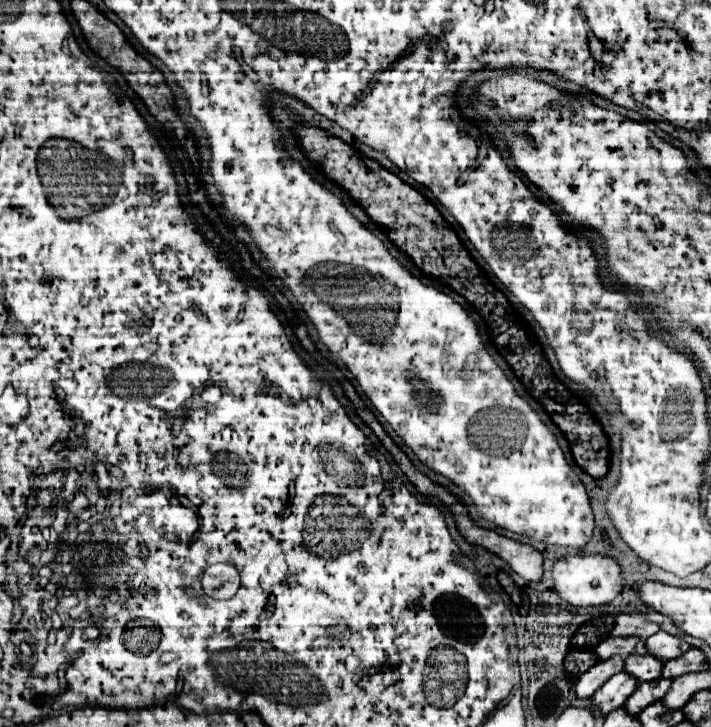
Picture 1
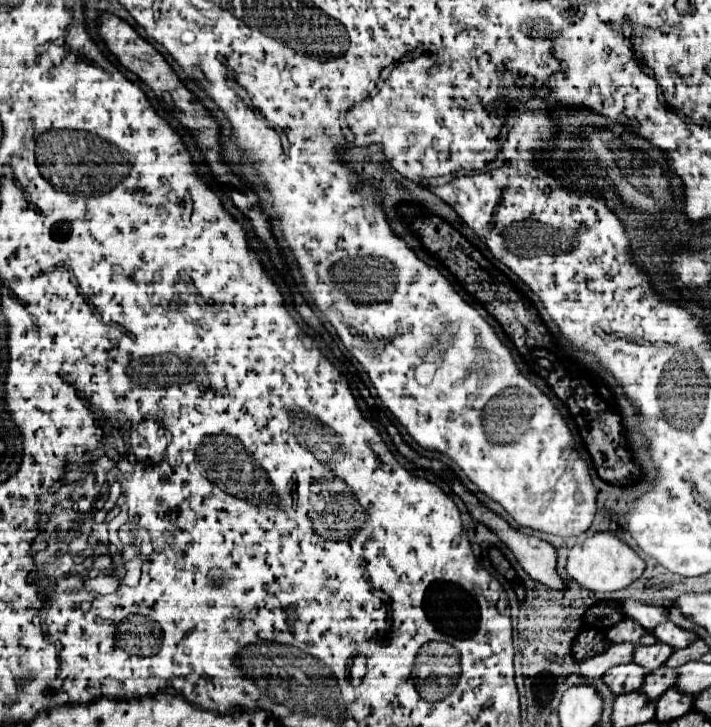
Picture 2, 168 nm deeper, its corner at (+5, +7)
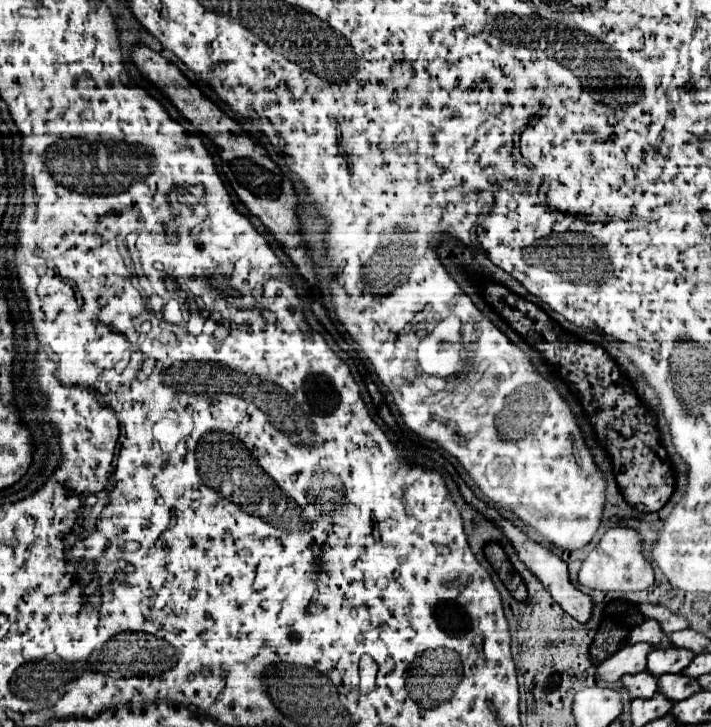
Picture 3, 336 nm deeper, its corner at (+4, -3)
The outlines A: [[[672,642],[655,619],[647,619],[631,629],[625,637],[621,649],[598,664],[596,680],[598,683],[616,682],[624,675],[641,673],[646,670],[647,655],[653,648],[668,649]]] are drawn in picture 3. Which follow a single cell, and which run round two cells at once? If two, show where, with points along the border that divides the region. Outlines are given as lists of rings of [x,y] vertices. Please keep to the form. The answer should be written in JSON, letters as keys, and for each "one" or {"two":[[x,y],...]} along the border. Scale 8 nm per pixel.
{"A":{"two":[[625,643],[643,641],[653,647]]}}

